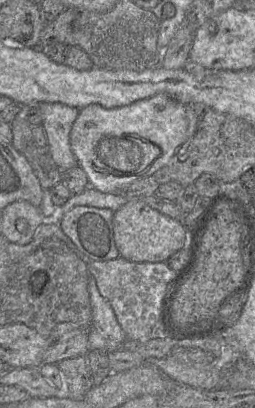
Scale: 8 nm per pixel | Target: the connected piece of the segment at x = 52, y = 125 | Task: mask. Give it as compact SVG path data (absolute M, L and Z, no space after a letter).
M40 103L39 107L53 160L61 171L78 166L78 160L71 149L70 132L80 109L62 103Z

